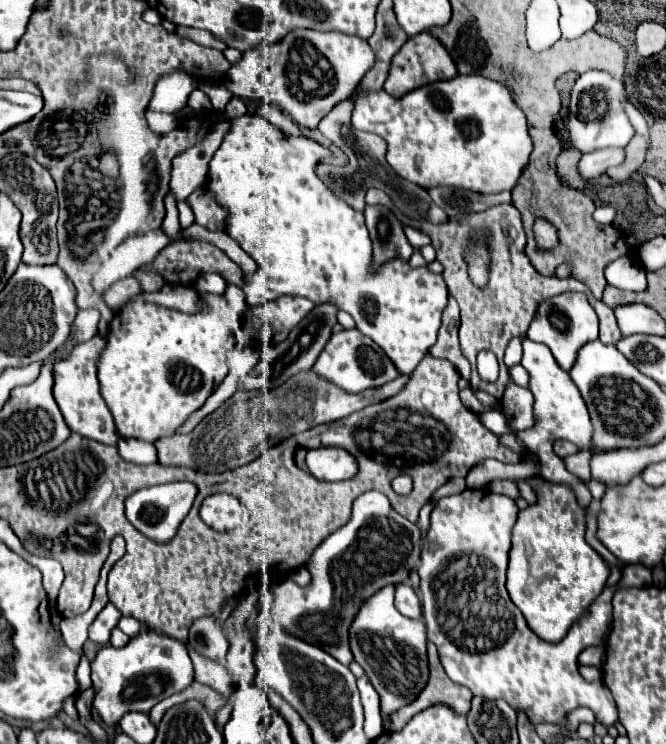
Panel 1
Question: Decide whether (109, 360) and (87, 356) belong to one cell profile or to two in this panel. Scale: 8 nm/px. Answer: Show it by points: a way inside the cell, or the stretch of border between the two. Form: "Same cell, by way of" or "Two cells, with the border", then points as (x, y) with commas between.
Two cells, with the border (106, 337), (105, 349), (102, 351), (97, 362), (97, 376), (100, 384), (100, 393), (108, 406), (109, 412), (113, 415)

